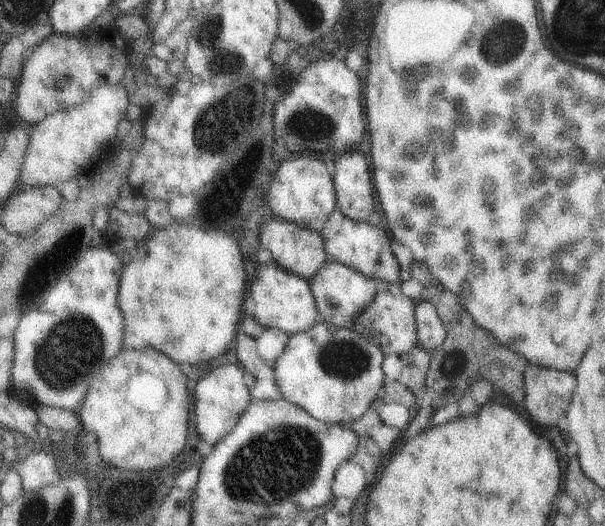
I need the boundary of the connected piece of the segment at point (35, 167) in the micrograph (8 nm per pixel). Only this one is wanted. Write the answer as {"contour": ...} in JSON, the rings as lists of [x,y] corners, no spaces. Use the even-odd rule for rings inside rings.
{"contour":[[[103,81],[81,105],[52,113],[42,122],[33,125],[17,178],[17,191],[43,186],[60,188],[63,183],[79,175],[79,171],[93,157],[93,151],[111,141],[117,133],[117,125],[125,119],[129,96],[120,83],[121,81],[115,81],[109,84],[108,81]]]}

